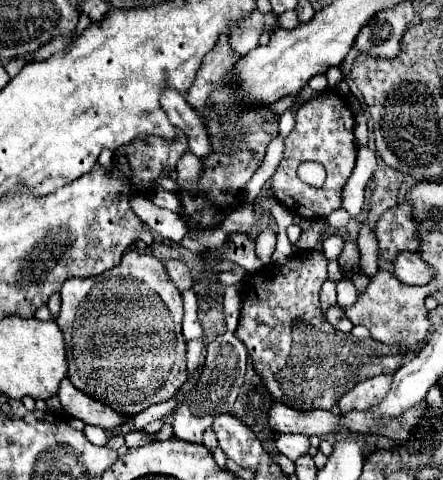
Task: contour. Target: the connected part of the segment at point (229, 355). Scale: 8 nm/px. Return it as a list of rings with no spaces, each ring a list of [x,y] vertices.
[[[226,332],[214,338],[206,346],[206,350],[208,354],[204,360],[202,374],[196,386],[188,394],[184,394],[180,406],[174,410],[174,422],[172,422],[174,436],[186,442],[194,442],[194,444],[202,442],[202,434],[206,428],[212,426],[214,416],[232,410],[232,404],[236,402],[240,394],[240,388],[244,384],[244,374],[246,374],[246,348],[234,334]]]

